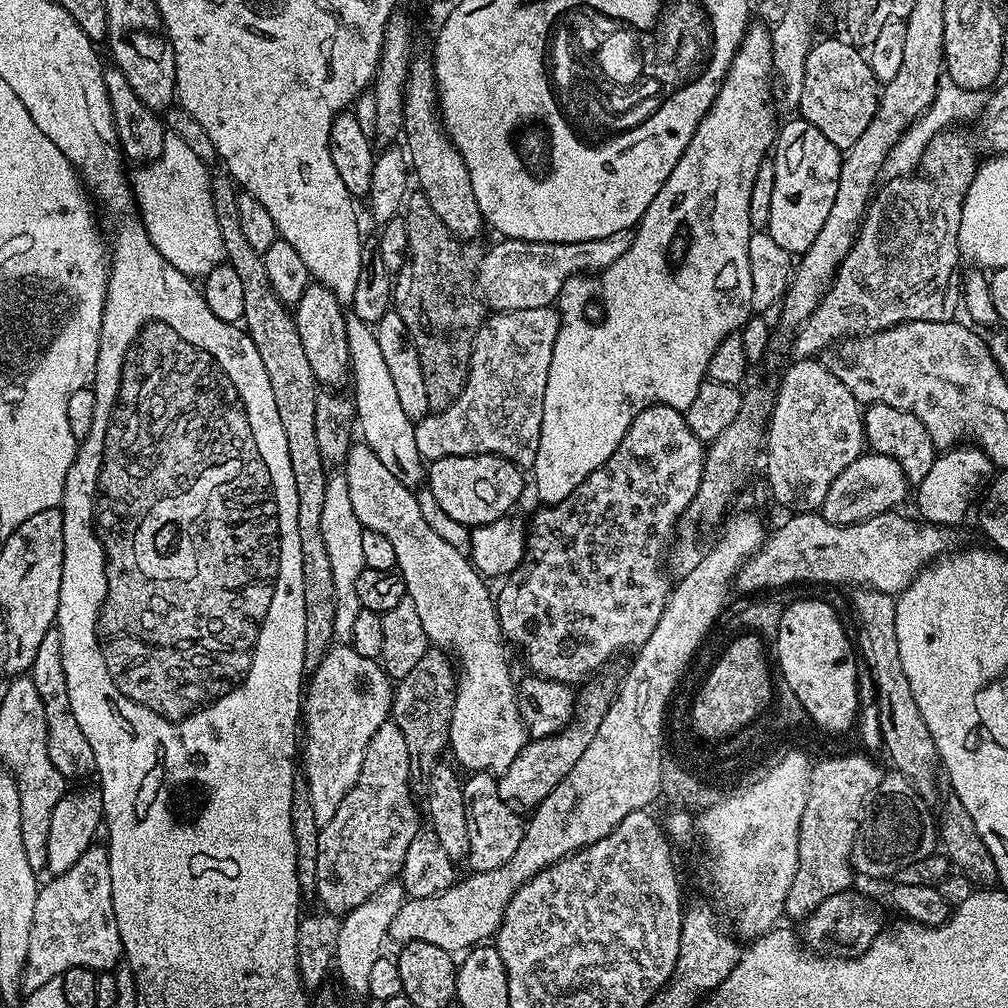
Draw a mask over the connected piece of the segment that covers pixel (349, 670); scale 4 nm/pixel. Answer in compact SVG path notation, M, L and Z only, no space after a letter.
M350 646L329 647L320 665L311 671L306 684L306 695L302 700L302 773L309 783L314 817L320 826L328 824L330 818L334 818L334 810L338 810L342 798L346 798L346 794L354 786L362 770L366 746L370 738L374 738L374 730L389 723L393 693L393 681L389 680L383 667L370 658L362 658L362 654L358 654L358 650Z

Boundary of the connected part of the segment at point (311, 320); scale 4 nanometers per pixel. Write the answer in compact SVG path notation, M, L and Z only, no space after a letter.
M309 283L300 300L294 306L296 329L302 338L302 350L306 350L306 362L314 370L317 385L328 390L344 390L350 384L350 354L346 342L345 305L326 286Z

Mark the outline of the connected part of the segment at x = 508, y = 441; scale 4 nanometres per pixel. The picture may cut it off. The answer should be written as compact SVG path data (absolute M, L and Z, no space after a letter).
M555 307L489 315L472 343L468 381L460 397L445 412L415 421L418 454L428 462L447 456L501 456L521 470L531 469L540 449L546 378L550 374L550 358L560 326L560 313Z

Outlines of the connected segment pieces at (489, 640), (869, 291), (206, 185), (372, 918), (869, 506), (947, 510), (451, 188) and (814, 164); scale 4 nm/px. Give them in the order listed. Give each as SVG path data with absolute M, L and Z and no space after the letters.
M356 442L349 447L347 459L342 464L342 474L348 483L350 504L354 506L354 514L360 525L378 530L378 534L384 535L394 545L396 568L404 579L406 594L414 602L414 606L418 606L418 616L422 618L422 626L429 641L437 649L451 654L458 665L456 701L448 736L450 752L456 755L455 763L461 769L468 768L469 773L503 774L528 743L530 733L524 719L520 717L518 688L514 680L512 684L512 672L508 669L507 658L504 657L505 641L500 631L500 617L496 614L493 597L488 597L488 588L484 585L487 583L461 549L446 542L446 538L438 538L438 534L430 530L426 518L422 518L417 493L398 482L398 478L394 478L394 474L390 474L390 470L382 466L378 454L374 454L368 444Z
M945 130L943 132L937 132L935 136L931 137L928 141L928 145L924 148L924 152L920 155L920 163L918 165L918 171L915 174L901 174L898 176L893 176L890 179L887 179L885 182L886 184L881 183L879 188L875 191L869 205L867 212L864 213L864 219L860 226L860 231L856 237L856 244L848 252L848 256L845 260L842 261L840 264L839 270L836 272L836 279L832 281L832 285L829 286L827 292L825 292L824 297L820 299L820 304L814 310L814 314L810 314L806 319L802 321L800 327L796 329L794 333L794 339L791 341L790 348L791 351L796 351L795 354L797 357L800 358L816 358L819 357L821 354L820 351L823 350L824 347L827 346L831 340L837 340L837 342L843 341L845 337L849 335L853 331L852 328L852 320L854 323L857 324L857 329L860 330L879 330L881 328L891 328L894 324L902 324L905 320L933 320L934 322L942 322L943 320L956 320L958 314L956 314L956 307L957 310L961 307L962 304L962 276L956 273L959 270L960 264L962 265L962 257L960 254L960 223L962 222L962 206L964 205L964 195L967 194L968 188L972 184L972 179L976 177L976 169L978 167L978 159L976 160L976 148L974 145L971 144L970 141L967 140L966 137L963 136L960 132L952 132L954 130Z
M164 144L159 160L137 167L140 169L131 173L130 183L139 219L153 246L183 276L203 278L221 263L224 244L220 241L218 218L214 214L209 165L195 154L186 158L189 151L189 146L178 150L176 144Z
M393 882L375 892L362 906L358 906L341 919L334 972L340 975L341 982L350 991L367 993L374 962L378 962L378 958L385 951L384 940L389 939L390 922L394 918L394 914L398 914L398 910L402 910L405 899L403 883Z
M861 454L857 460L850 462L850 466L846 466L846 470L842 470L842 474L838 474L838 478L834 478L818 511L822 518L826 518L826 522L861 524L872 516L899 509L899 504L907 496L909 499L910 485L898 462L885 456Z
M958 446L937 455L929 473L916 486L914 500L916 496L919 517L937 527L950 528L967 514L972 500L974 499L974 504L983 486L991 479L993 472L992 461L975 446Z
M413 59L412 68L408 71L408 85L404 91L403 135L408 136L406 152L410 157L415 179L416 176L420 179L423 199L428 201L434 214L442 218L450 234L454 234L457 240L469 242L468 240L478 239L480 231L486 228L486 221L478 206L478 198L474 198L474 186L470 182L464 159L444 131L438 111L436 73L431 59Z
M803 118L795 119L779 125L774 141L774 195L770 197L766 231L787 252L802 254L814 238L818 238L818 230L822 230L830 209L834 207L842 152L830 142L830 138L826 138L826 134L822 134L822 130L818 130L818 126Z

